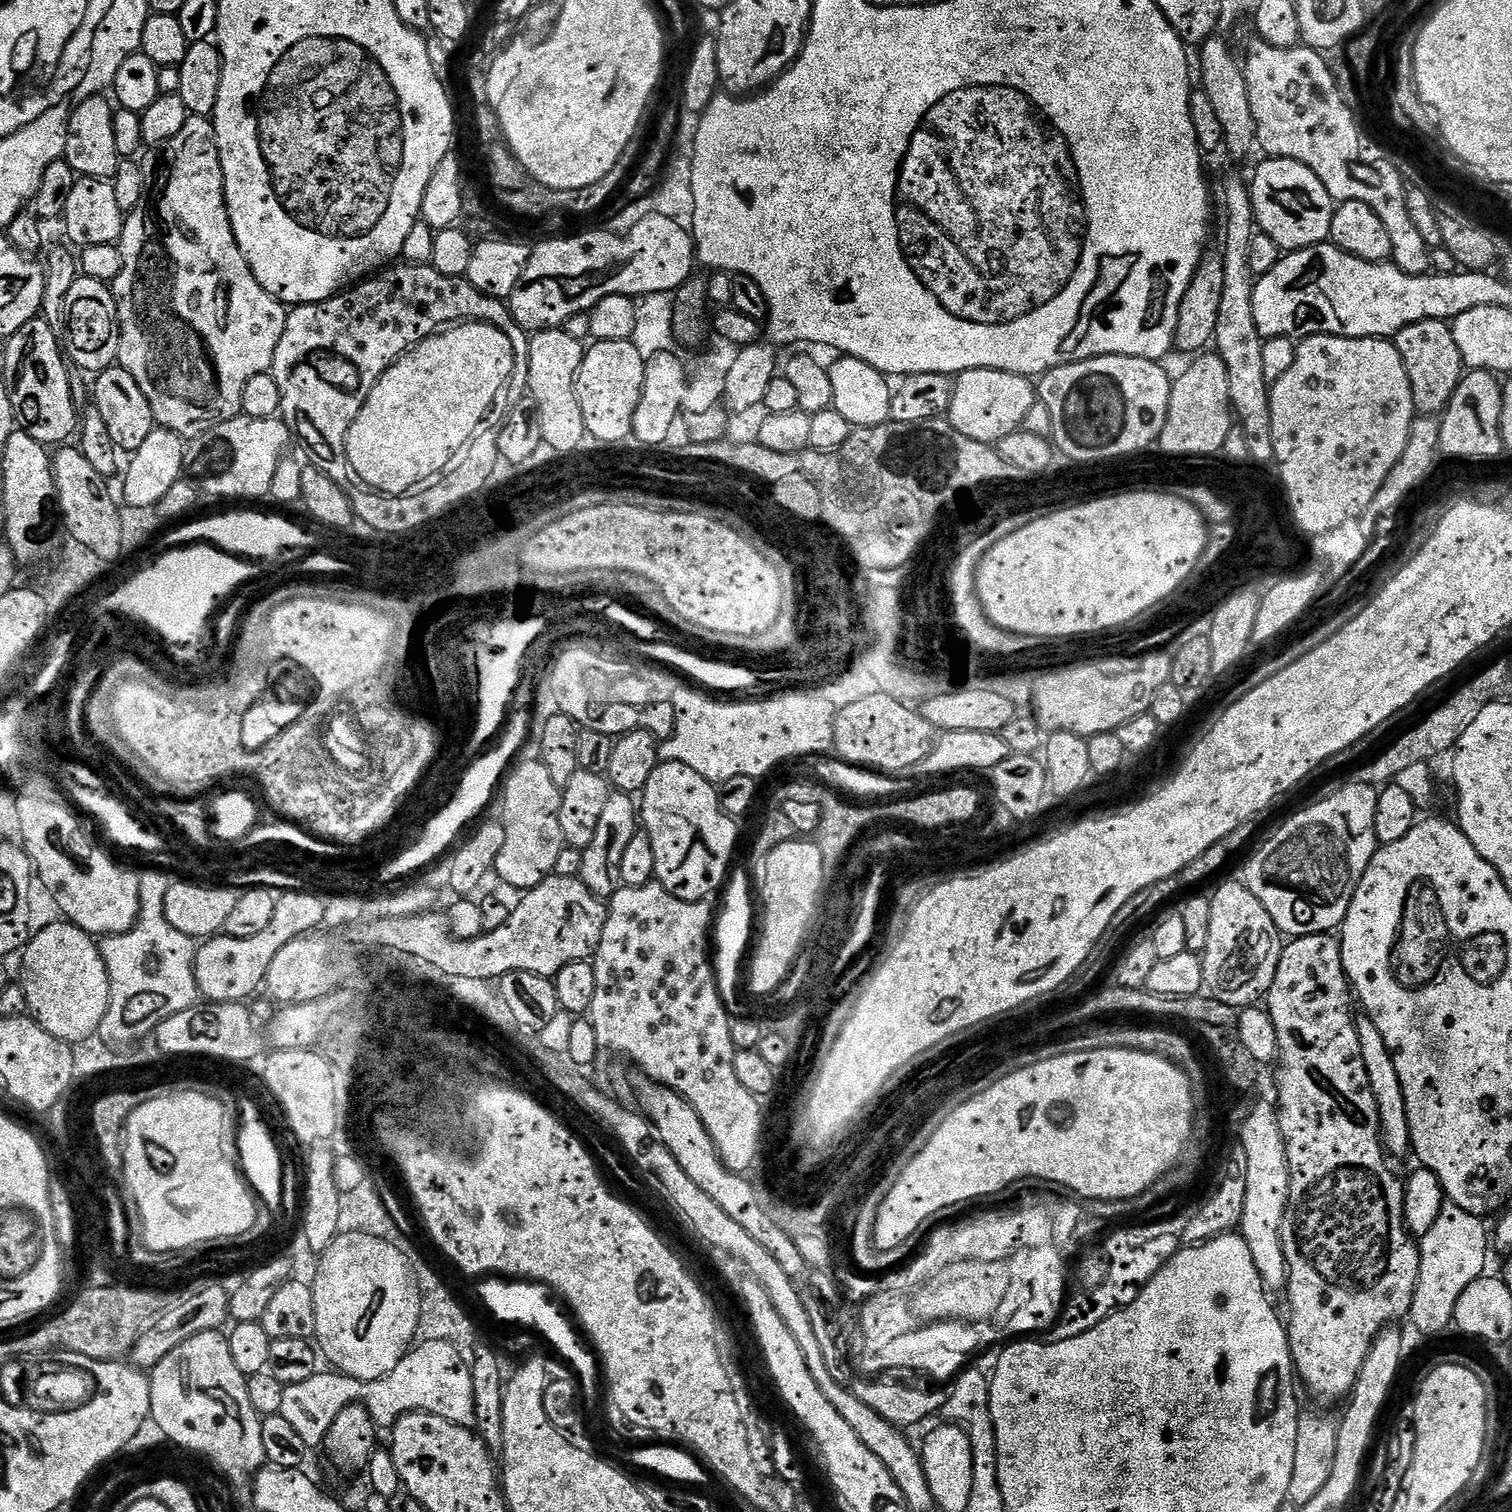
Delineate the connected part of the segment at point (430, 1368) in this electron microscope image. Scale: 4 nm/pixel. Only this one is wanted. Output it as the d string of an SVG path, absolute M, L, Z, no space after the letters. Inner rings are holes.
M430 1341L416 1344L411 1352L404 1355L402 1362L398 1362L398 1366L394 1366L394 1370L390 1370L390 1374L386 1374L380 1380L359 1380L345 1376L343 1372L327 1371L318 1370L313 1376L306 1378L306 1382L287 1385L282 1394L282 1410L279 1416L290 1422L290 1426L305 1442L308 1450L319 1449L323 1445L324 1436L334 1425L338 1414L351 1404L363 1405L372 1416L377 1429L380 1430L391 1429L392 1425L399 1422L401 1416L411 1412L434 1414L438 1418L446 1418L463 1428L475 1429L476 1427L474 1383L471 1382L472 1369L466 1362L462 1362L458 1350L450 1342Z

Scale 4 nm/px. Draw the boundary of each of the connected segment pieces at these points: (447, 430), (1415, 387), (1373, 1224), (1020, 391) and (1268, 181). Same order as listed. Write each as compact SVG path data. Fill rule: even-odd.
M460 322L455 326L445 327L435 334L427 336L419 344L409 347L400 359L395 360L385 370L382 378L378 378L378 382L374 386L374 390L370 390L362 410L358 410L358 418L354 418L346 438L348 467L356 473L359 480L366 482L372 491L381 492L383 496L407 496L407 494L415 492L422 482L426 482L426 478L434 478L434 474L438 474L438 470L442 470L442 466L446 466L446 462L450 462L450 458L454 458L454 454L458 454L458 449L466 446L466 442L470 442L470 438L476 435L478 429L485 423L484 415L491 410L492 402L499 396L501 399L515 369L515 360L514 346L510 342L510 338L506 338L506 334L502 334L502 330L498 330L493 324L483 322Z
M1434 319L1411 323L1400 330L1392 341L1406 366L1417 413L1422 416L1439 415L1452 400L1464 374L1461 351L1454 341L1451 325L1447 321Z
M1321 934L1319 936L1297 936L1289 939L1280 953L1278 970L1274 974L1274 982L1266 997L1266 1011L1274 1022L1278 1034L1278 1063L1276 1068L1276 1096L1278 1105L1276 1117L1282 1130L1282 1138L1286 1146L1286 1162L1290 1174L1290 1194L1286 1214L1282 1218L1282 1250L1288 1263L1288 1308L1292 1313L1286 1316L1288 1330L1288 1345L1292 1351L1292 1366L1295 1375L1308 1387L1312 1396L1332 1404L1335 1400L1343 1401L1355 1386L1356 1376L1370 1354L1372 1340L1388 1325L1395 1325L1412 1310L1414 1290L1418 1286L1420 1273L1420 1249L1408 1225L1404 1222L1404 1186L1405 1181L1399 1180L1392 1173L1389 1157L1386 1155L1380 1139L1380 1115L1378 1102L1374 1102L1374 1090L1370 1090L1370 1074L1366 1074L1366 1062L1362 1062L1362 1042L1356 1029L1354 1008L1354 989L1348 982L1348 976L1342 966L1340 941L1335 935Z
M971 368L955 377L946 419L958 434L996 446L1007 435L1023 429L1026 414L1037 402L1038 388L1029 377L993 368Z
M1274 156L1261 161L1252 180L1250 176L1257 229L1270 237L1284 254L1325 243L1330 237L1330 226L1334 222L1338 204L1332 199L1330 190L1322 186L1322 178L1318 178L1310 166L1294 158Z

